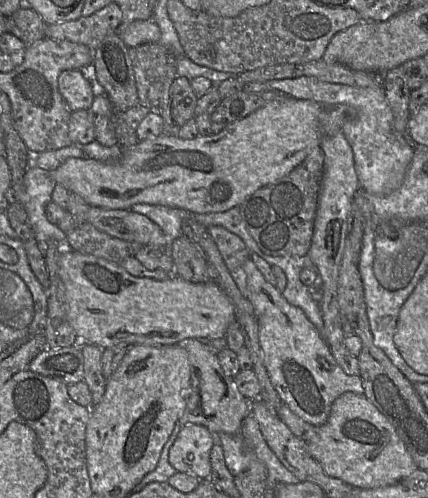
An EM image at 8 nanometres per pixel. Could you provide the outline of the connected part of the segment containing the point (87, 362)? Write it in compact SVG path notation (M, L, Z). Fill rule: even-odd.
M94 344L82 347L82 355L84 362L84 378L92 395L92 408L101 401L106 388L107 379L102 373L101 357L103 350Z

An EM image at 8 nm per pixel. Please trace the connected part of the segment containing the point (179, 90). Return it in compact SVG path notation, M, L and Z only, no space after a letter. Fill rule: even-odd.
M182 76L176 77L170 86L170 111L176 127L194 119L197 101L190 80Z

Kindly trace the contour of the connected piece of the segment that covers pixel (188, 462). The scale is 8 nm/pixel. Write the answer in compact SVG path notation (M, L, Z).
M199 424L184 425L169 450L169 463L179 473L193 474L209 479L210 452L213 438L207 427Z

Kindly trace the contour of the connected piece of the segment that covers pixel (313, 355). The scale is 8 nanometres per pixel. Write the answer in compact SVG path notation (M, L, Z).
M249 257L243 268L247 276L246 298L254 307L263 363L271 383L281 401L293 413L315 427L323 425L327 421L332 403L341 394L364 393L360 376L344 372L314 325L264 278Z

